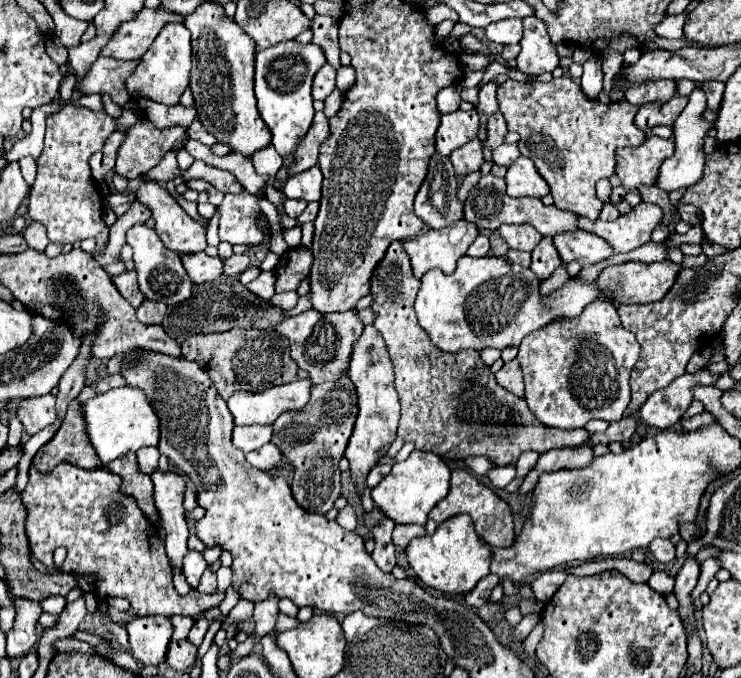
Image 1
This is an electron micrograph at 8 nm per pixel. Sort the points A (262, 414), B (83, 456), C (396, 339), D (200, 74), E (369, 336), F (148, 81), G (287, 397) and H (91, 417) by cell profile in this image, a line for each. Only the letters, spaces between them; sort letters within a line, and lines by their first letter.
A G
B
C
D
E
F
H

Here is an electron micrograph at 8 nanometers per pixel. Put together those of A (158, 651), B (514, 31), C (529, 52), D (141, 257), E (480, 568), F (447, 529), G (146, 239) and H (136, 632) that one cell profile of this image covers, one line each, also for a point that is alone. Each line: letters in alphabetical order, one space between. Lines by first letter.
A H
B
C
D G
E F

